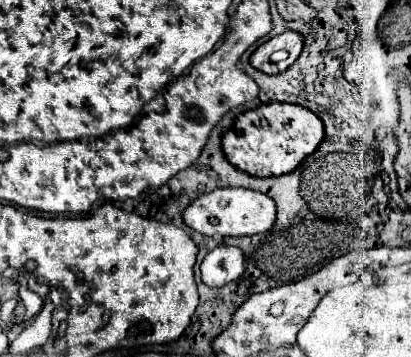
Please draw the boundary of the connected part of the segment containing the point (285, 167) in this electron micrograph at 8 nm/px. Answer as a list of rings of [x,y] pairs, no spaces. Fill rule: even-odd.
[[[272,102],[238,116],[230,132],[222,136],[222,150],[226,152],[228,162],[238,166],[246,174],[270,178],[294,172],[302,164],[302,160],[320,146],[322,140],[324,124],[312,110],[298,104]]]

